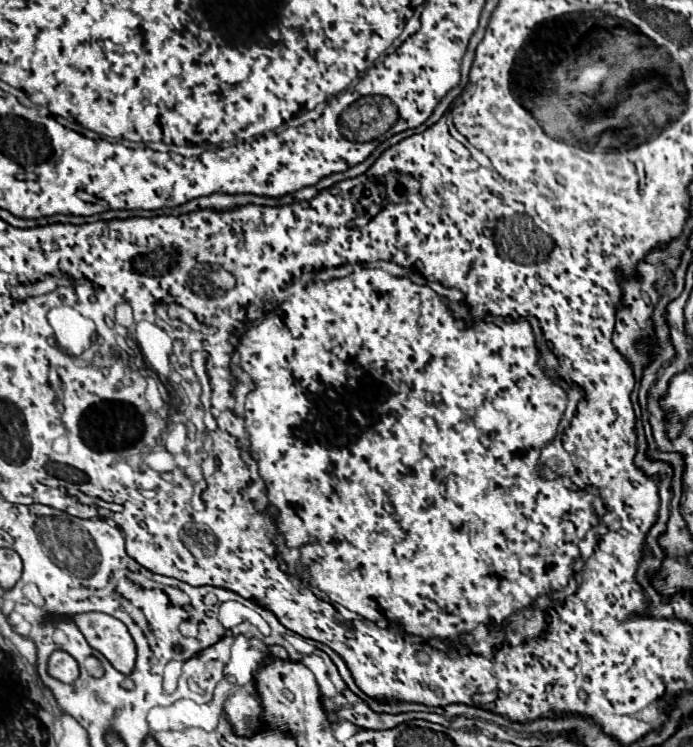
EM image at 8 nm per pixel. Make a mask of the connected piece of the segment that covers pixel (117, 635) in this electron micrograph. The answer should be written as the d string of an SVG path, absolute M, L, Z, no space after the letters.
M86 612L74 616L88 644L102 652L106 660L122 674L132 674L136 664L136 644L124 622L102 612Z

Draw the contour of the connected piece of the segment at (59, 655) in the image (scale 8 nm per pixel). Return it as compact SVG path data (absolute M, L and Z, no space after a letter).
M56 650L52 656L50 656L50 664L48 664L48 672L50 676L54 676L56 680L60 682L74 682L80 674L80 668L78 668L78 662L66 654L64 650Z

